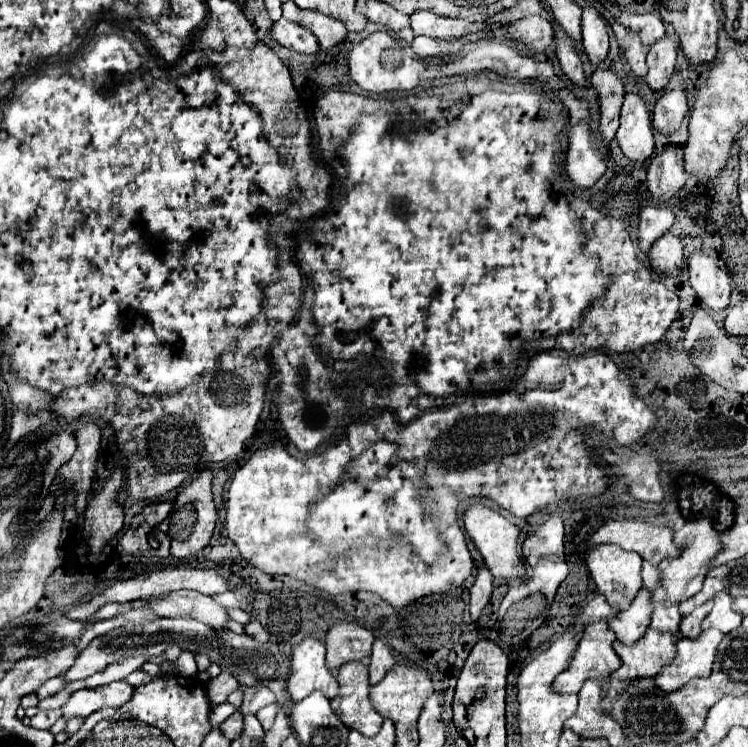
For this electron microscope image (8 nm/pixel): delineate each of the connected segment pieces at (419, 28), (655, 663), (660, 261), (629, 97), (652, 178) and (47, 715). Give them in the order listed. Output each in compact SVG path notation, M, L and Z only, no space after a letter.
M419 11L419 13L411 15L411 19L413 19L413 29L417 31L415 35L429 35L429 37L437 37L437 39L453 39L453 37L467 35L471 31L481 31L485 27L493 27L493 21L471 23L471 21L463 21L463 19L441 17L431 11Z
M647 627L645 635L633 645L625 645L621 641L615 641L613 649L615 649L615 653L621 659L621 667L609 677L609 683L605 685L605 693L603 693L603 709L605 709L605 713L609 711L611 701L621 693L621 689L623 689L621 683L627 683L627 681L633 681L633 679L641 679L641 677L655 677L661 671L661 667L665 667L673 659L675 643L677 643L677 635L675 633L663 633L663 631L657 631L653 627Z
M665 233L663 237L659 237L651 249L649 249L649 261L651 261L651 267L657 271L657 273L669 273L669 275L677 275L683 265L685 265L685 255L683 255L683 245L681 245L681 239L671 235L671 233Z
M627 93L621 109L621 125L617 129L617 141L625 157L633 161L647 159L653 149L653 125L649 109L641 95Z
M667 145L661 153L653 157L647 169L649 191L657 201L667 201L673 197L687 181L683 161L677 155L677 145Z
M61 708L55 709L54 713L51 710L40 710L37 715L30 719L30 725L38 730L49 730L62 715Z

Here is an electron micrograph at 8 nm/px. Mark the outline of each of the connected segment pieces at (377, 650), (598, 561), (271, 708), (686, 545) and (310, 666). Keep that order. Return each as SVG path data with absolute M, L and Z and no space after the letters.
M375 639L373 651L371 651L371 657L369 657L369 681L371 681L371 685L379 683L383 679L383 675L393 665L395 665L393 651L381 639Z
M597 545L597 547L589 547L585 553L585 563L587 569L591 573L593 583L597 585L597 589L607 597L609 605L615 605L619 611L625 611L631 601L635 599L637 591L641 589L641 555L633 553L633 551L625 551L617 545Z
M267 705L265 709L261 709L261 711L257 713L257 719L259 719L259 723L263 725L263 731L269 731L269 729L271 729L277 711L279 711L277 705Z
M707 517L685 523L685 527L675 533L675 541L681 547L681 555L675 559L661 561L659 567L663 571L663 587L667 591L667 597L671 601L683 601L701 589L703 579L711 571L711 561L721 553L721 543L719 543L719 531L715 529L715 521Z
M307 637L293 649L287 691L293 701L301 701L317 689L331 699L337 695L339 683L325 665L325 643Z

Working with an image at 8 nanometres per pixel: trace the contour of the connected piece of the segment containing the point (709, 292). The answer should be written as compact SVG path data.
M695 249L689 253L687 269L691 287L707 307L715 311L729 307L731 277L719 265L715 265L713 257Z

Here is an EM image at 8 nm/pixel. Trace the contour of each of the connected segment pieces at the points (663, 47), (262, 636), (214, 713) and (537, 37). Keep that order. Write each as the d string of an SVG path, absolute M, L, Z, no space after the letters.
M663 37L661 41L653 43L647 53L647 67L649 67L649 73L645 75L647 85L655 91L661 91L673 75L675 61L677 61L677 43L673 39Z
M251 621L249 625L245 625L245 633L247 635L251 635L255 641L261 641L261 643L265 643L265 641L269 641L269 633L263 629L263 625L259 623L259 621Z
M225 702L211 709L209 714L209 722L213 728L219 727L220 723L225 721L231 714L235 713L237 709L229 702Z
M533 15L533 17L525 17L525 19L505 27L505 35L511 39L523 41L535 53L543 53L551 45L553 29L545 17Z

